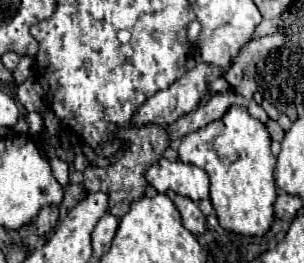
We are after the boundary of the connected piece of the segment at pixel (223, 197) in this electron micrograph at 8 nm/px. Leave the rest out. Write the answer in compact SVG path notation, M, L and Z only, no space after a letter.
M230 106L228 112L208 126L186 134L178 146L178 158L194 164L210 176L210 198L222 228L242 236L264 236L274 220L276 158L270 152L266 126L252 118L244 106Z

